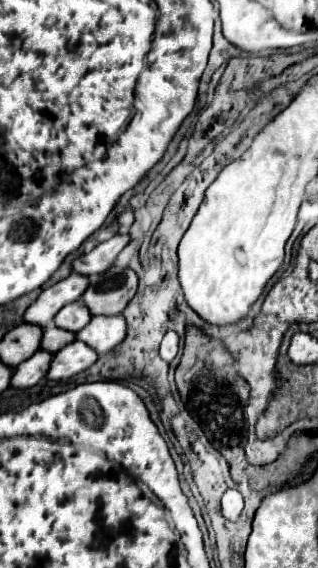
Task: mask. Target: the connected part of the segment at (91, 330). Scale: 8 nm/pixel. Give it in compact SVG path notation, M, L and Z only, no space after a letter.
M101 315L91 317L91 321L77 333L77 339L91 345L99 355L111 351L127 335L127 321L123 315Z

